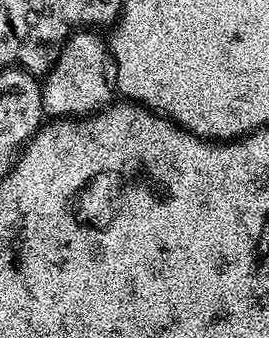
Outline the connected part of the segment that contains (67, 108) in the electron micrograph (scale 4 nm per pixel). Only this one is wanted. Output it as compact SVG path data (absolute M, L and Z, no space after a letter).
M77 30L62 46L54 66L43 77L40 93L44 103L44 115L48 118L64 118L69 114L88 114L113 103L116 91L116 63L111 47L99 31Z

